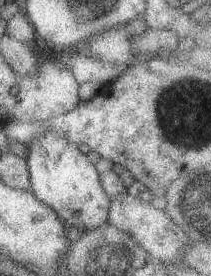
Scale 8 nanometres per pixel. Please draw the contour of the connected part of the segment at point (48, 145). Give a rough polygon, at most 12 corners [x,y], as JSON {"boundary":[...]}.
{"boundary":[[24,144],[30,192],[66,225],[107,222],[109,198],[77,144]]}

